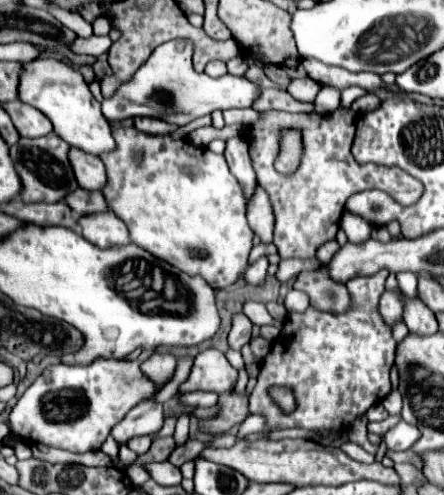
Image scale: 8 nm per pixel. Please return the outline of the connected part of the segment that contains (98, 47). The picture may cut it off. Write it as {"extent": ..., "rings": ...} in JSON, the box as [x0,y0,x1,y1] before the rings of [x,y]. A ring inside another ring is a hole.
{"extent":[70,35,112,57],"rings":[[[92,35],[92,37],[88,37],[88,39],[80,39],[80,37],[78,37],[78,39],[70,45],[70,49],[74,49],[74,53],[84,53],[84,55],[94,55],[94,57],[98,57],[98,55],[102,55],[102,53],[108,53],[110,45],[112,45],[112,41],[110,41],[108,35],[106,35],[106,37],[96,37],[96,35]]]}

